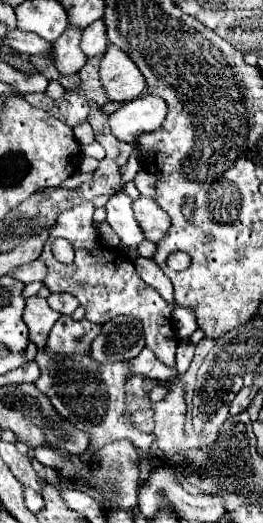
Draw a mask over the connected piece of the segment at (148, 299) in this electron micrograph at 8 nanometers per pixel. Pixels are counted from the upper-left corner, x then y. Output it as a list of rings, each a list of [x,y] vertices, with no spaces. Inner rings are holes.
[[[85,201],[59,215],[57,223],[51,229],[49,241],[45,241],[43,253],[39,257],[47,265],[47,277],[43,279],[43,285],[51,293],[73,295],[79,301],[79,305],[85,307],[85,319],[95,325],[103,325],[117,315],[131,315],[139,319],[147,333],[147,347],[163,365],[175,367],[175,349],[179,343],[179,337],[171,321],[175,307],[169,305],[153,287],[149,287],[137,275],[131,257],[127,257],[123,251],[107,253],[107,247],[101,243],[93,227],[93,211],[95,211],[93,203]],[[55,237],[65,237],[73,245],[75,259],[71,265],[61,265],[59,261],[55,261],[51,253],[51,241]]]

